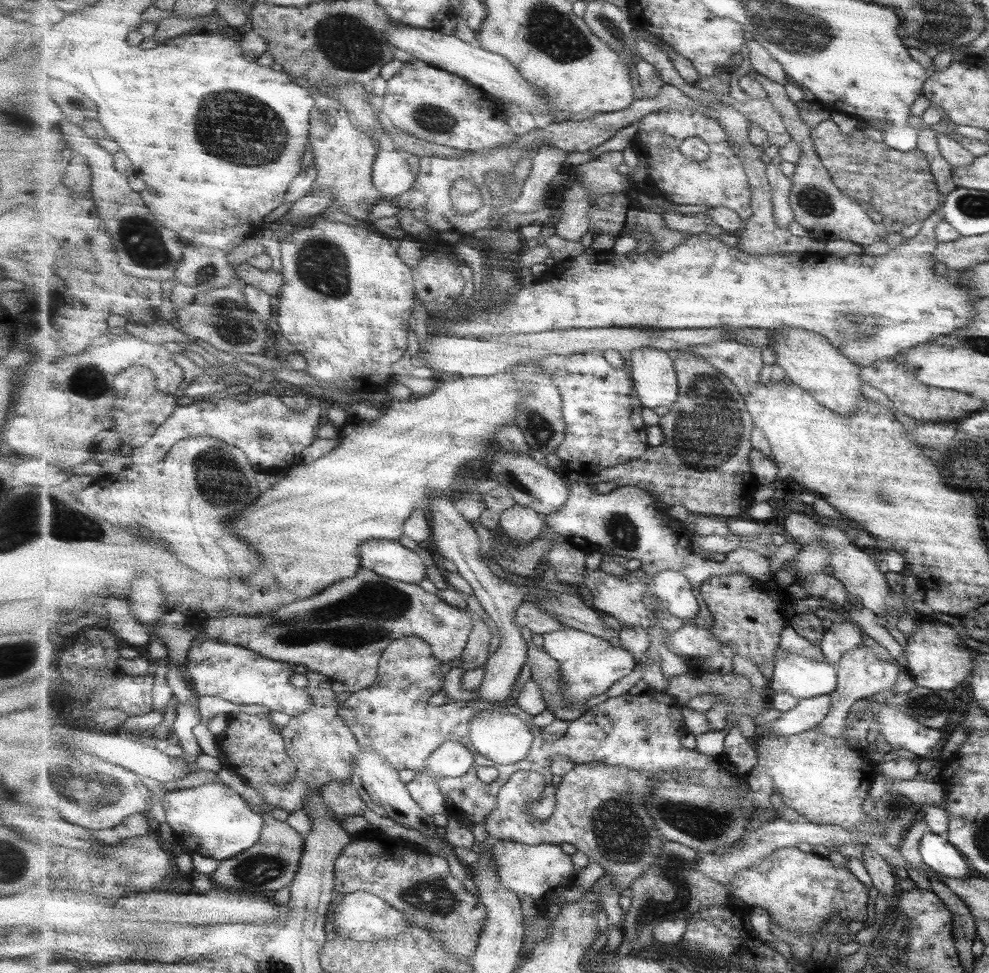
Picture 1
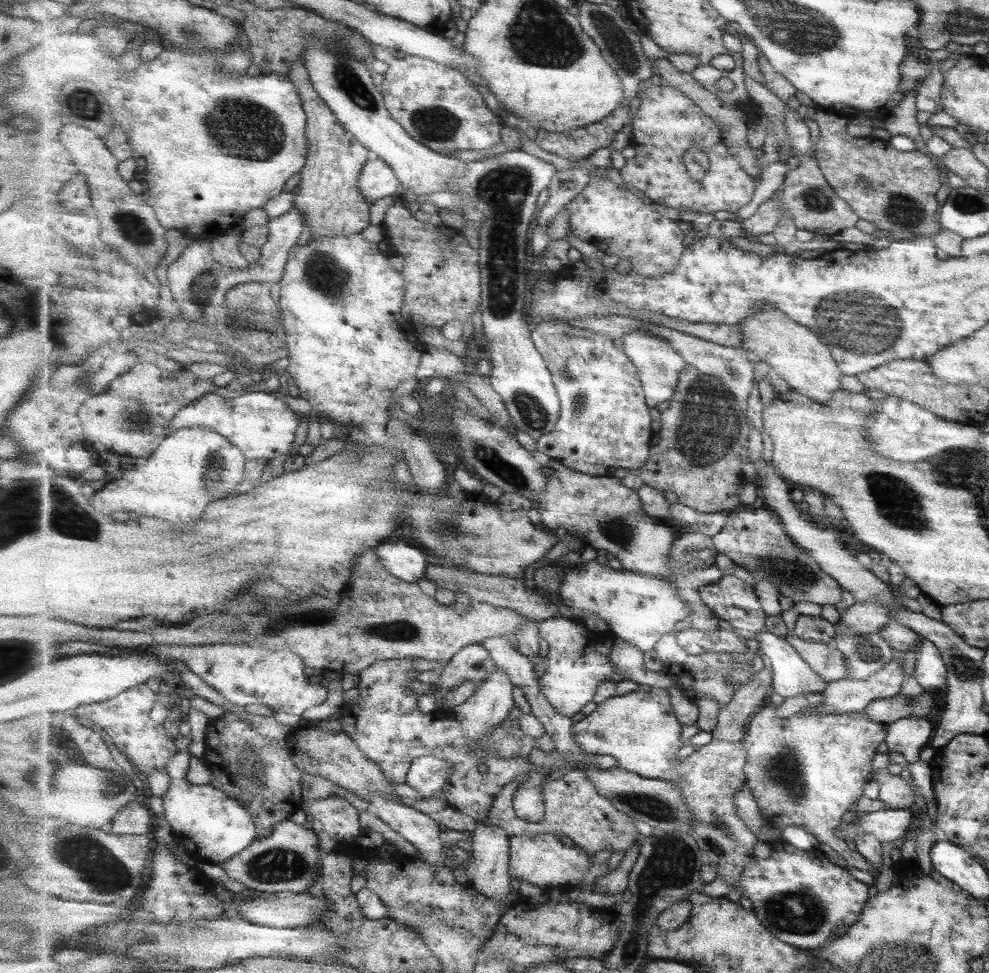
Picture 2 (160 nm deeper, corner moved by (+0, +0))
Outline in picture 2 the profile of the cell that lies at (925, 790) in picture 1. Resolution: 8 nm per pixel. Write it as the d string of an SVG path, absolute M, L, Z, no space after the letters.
M887 768L878 770L876 774L879 782L878 801L891 809L915 809L915 792L900 775L890 773Z

